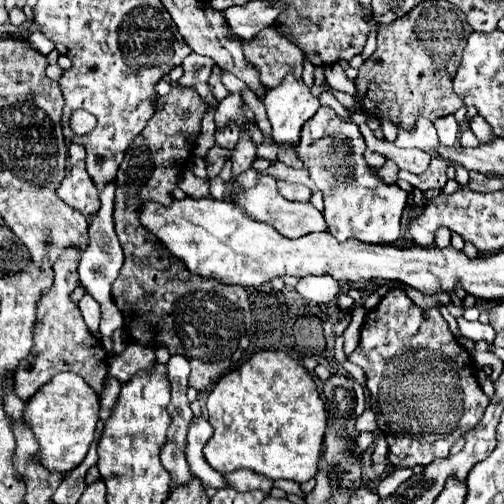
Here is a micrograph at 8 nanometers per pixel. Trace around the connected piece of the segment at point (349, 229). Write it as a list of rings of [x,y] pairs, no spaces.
[[[320,108],[302,128],[302,140],[296,148],[298,158],[310,172],[310,178],[324,192],[328,210],[328,232],[344,242],[350,238],[374,244],[392,244],[402,236],[400,218],[408,194],[396,184],[386,186],[378,176],[372,176],[364,162],[364,138],[354,122],[342,122],[332,108]]]

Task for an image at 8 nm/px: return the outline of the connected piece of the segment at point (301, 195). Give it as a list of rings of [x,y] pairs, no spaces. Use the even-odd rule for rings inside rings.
[[[278,180],[278,192],[286,200],[294,200],[294,202],[308,202],[310,200],[310,190],[302,184],[288,184],[288,182]]]

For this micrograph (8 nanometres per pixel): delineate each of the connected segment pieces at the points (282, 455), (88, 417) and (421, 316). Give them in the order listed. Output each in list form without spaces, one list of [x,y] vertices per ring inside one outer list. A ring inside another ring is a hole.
[[[264,350],[246,360],[240,368],[222,376],[206,400],[208,420],[214,426],[214,436],[204,448],[206,462],[220,474],[234,470],[252,470],[268,476],[270,480],[294,480],[298,484],[316,476],[320,460],[324,456],[324,432],[326,432],[326,408],[318,394],[312,376],[296,360],[280,350]]]
[[[60,372],[30,400],[22,412],[22,420],[34,432],[34,438],[40,444],[36,460],[50,472],[66,474],[74,470],[86,456],[90,442],[94,438],[94,428],[98,422],[98,396],[94,390],[72,372]]]
[[[390,290],[380,304],[366,314],[360,328],[360,344],[346,358],[366,372],[372,410],[376,414],[378,428],[386,436],[388,460],[394,466],[428,466],[438,458],[446,458],[458,436],[464,436],[464,432],[482,420],[482,412],[490,402],[476,380],[476,368],[470,352],[456,342],[440,310],[418,308],[404,290]]]

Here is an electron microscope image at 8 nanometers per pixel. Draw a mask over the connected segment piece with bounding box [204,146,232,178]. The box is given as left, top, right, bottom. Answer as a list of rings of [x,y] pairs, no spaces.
[[[214,146],[214,148],[208,152],[208,156],[204,158],[204,162],[206,162],[206,166],[208,166],[208,176],[210,176],[210,178],[218,176],[220,170],[222,170],[222,166],[224,166],[224,162],[226,162],[230,156],[232,156],[232,150],[226,150],[226,148],[222,148],[222,146]]]

